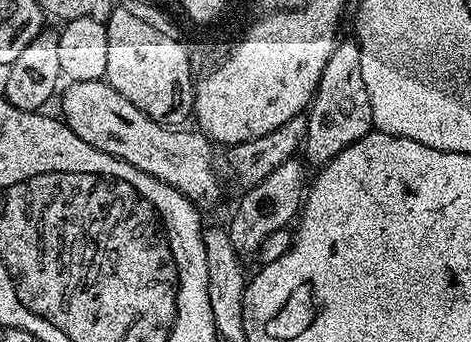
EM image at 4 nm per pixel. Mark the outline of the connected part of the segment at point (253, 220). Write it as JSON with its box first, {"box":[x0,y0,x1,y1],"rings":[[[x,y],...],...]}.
{"box":[226,156,309,255],"rings":[[[298,156],[289,158],[285,163],[281,163],[281,167],[277,167],[277,171],[269,171],[269,175],[261,179],[261,183],[257,183],[240,196],[243,198],[231,217],[231,225],[226,226],[232,245],[239,255],[258,254],[267,236],[288,228],[298,218],[305,200],[305,190],[309,185],[308,166],[299,160]]]}

